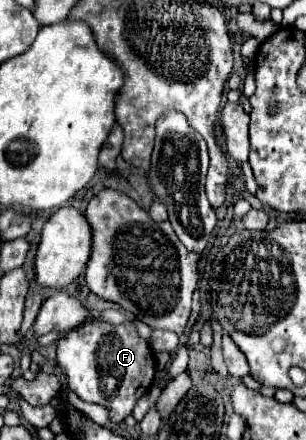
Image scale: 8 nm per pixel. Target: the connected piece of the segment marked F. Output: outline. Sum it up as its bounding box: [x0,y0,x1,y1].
[57,321,157,423]

